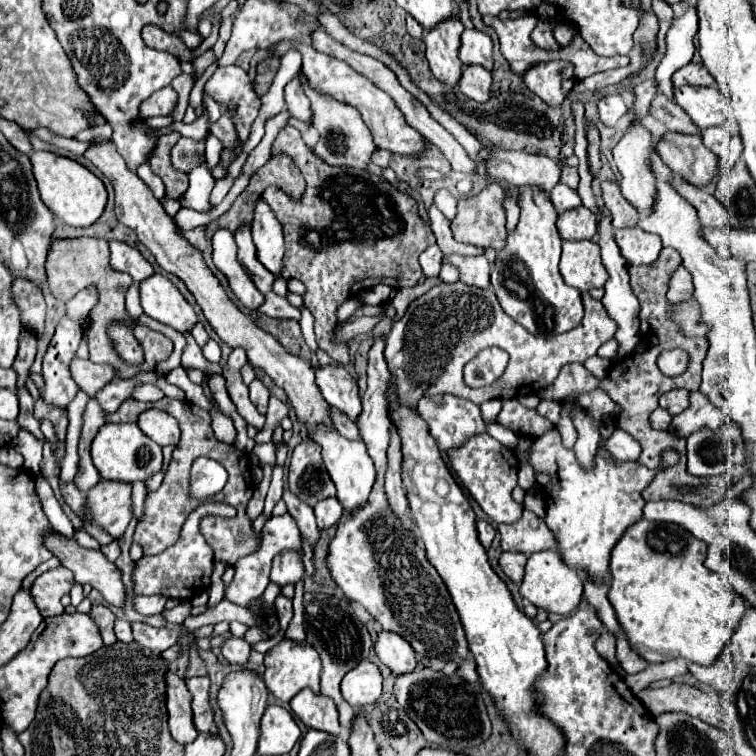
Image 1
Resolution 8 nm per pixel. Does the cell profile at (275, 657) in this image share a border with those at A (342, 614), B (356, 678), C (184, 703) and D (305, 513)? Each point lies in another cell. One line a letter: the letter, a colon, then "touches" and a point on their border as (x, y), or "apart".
A: touches (311, 645)
B: apart
C: apart
D: apart

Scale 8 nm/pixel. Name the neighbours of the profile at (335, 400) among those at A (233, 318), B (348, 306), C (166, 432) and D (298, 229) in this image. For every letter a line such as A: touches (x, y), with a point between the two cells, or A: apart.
A: touches (319, 389)
B: apart
C: apart
D: touches (340, 364)

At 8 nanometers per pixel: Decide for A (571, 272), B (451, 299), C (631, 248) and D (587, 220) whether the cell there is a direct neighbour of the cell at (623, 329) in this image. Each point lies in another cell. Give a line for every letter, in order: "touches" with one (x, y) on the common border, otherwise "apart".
A: touches (602, 262)
B: touches (609, 317)
C: touches (620, 252)
D: touches (596, 228)

